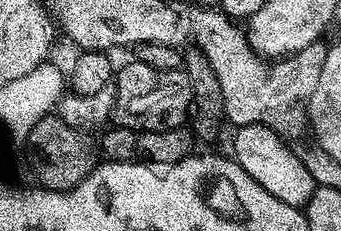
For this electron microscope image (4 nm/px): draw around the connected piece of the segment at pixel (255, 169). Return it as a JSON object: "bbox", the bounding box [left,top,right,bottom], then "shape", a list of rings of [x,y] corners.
{"bbox":[232,124,316,209],"shape":[[[244,124],[235,132],[238,133],[234,136],[232,156],[238,161],[239,166],[257,184],[264,186],[264,190],[268,190],[272,198],[280,198],[280,202],[288,202],[288,206],[293,208],[305,209],[316,185],[308,170],[304,170],[304,164],[300,162],[300,158],[296,158],[294,151],[268,126]]]}

